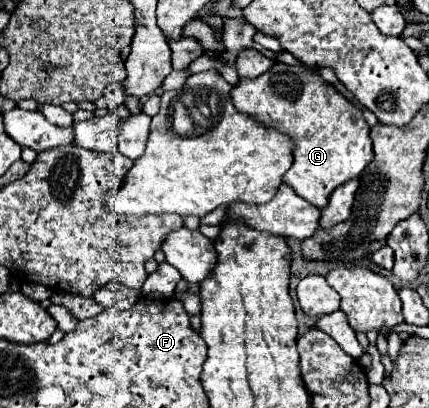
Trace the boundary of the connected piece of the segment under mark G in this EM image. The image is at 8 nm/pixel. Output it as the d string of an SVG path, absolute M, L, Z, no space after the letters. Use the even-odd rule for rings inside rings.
M275 63L255 79L241 79L233 87L231 99L239 111L255 115L261 123L279 129L295 141L295 161L283 181L319 209L327 205L335 187L359 177L373 159L369 125L361 119L361 111L311 69Z

